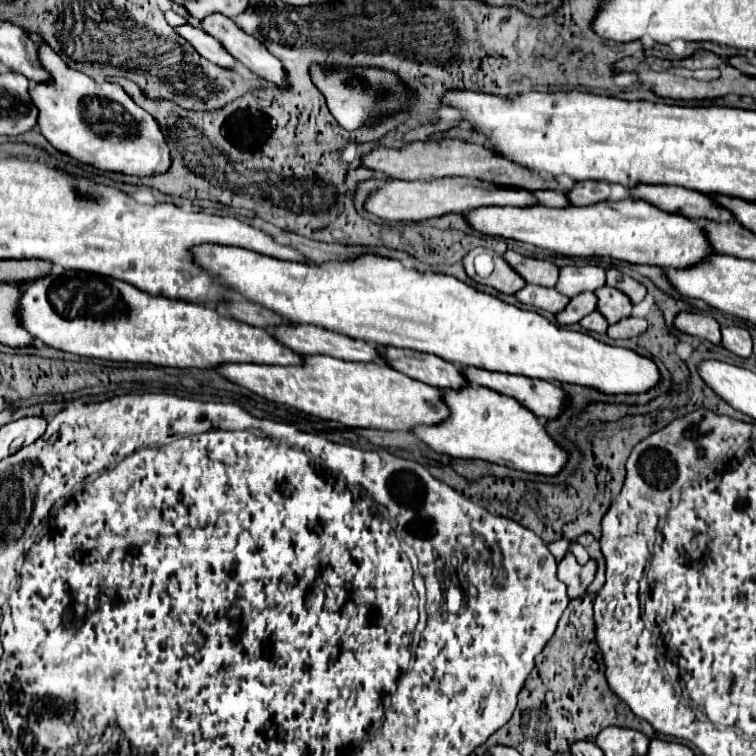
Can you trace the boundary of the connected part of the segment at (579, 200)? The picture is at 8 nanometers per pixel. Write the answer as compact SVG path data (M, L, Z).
M580 181L566 195L572 205L592 205L610 199L610 185L604 181Z

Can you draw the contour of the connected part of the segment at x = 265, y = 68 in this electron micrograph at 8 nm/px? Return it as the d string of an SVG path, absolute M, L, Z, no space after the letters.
M220 13L210 15L202 19L202 29L208 35L216 37L226 47L226 51L236 55L236 59L246 65L258 79L264 79L280 89L290 87L288 75L280 59L272 57L272 53L268 53L268 49L256 37L238 29L232 19L226 19Z

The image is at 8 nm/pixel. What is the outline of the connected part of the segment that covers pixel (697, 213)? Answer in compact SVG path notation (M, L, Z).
M638 185L634 191L630 191L632 197L644 199L668 213L680 213L690 219L708 219L716 223L728 223L734 221L724 207L716 207L712 199L704 193L696 193L684 187L666 187L666 185Z

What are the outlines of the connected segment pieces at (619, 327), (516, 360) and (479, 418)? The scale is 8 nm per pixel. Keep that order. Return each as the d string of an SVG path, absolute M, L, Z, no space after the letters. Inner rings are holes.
M626 317L616 325L608 327L608 337L610 339L630 339L630 337L638 337L640 333L644 333L648 327L646 319L638 319L638 317Z
M200 245L192 249L196 263L220 277L226 285L240 291L246 299L264 305L284 319L300 325L320 325L324 329L348 335L352 339L362 339L378 347L402 347L422 353L438 355L458 367L478 367L488 371L500 371L510 375L524 375L542 381L572 383L582 387L592 387L606 395L636 395L648 393L660 381L656 363L650 357L642 357L630 349L606 345L594 337L560 329L550 323L546 317L524 311L514 305L500 301L488 293L480 293L474 287L438 273L420 273L416 269L406 269L398 259L386 259L378 255L362 255L354 261L340 263L320 263L304 265L292 261L272 259L240 247L222 247L222 245Z
M470 385L462 391L446 389L444 401L450 409L450 417L446 421L432 427L414 429L414 433L434 451L462 459L482 459L546 477L554 477L566 467L568 453L546 433L540 419L514 397L504 397L488 387Z

